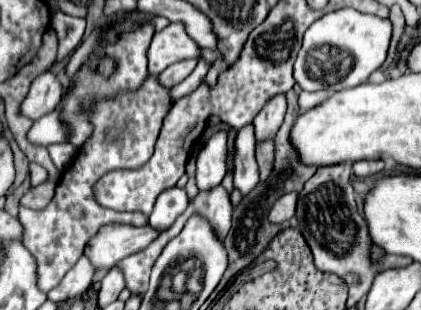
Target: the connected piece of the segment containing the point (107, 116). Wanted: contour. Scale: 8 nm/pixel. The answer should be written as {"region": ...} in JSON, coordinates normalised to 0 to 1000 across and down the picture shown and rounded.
{"region":[[[354,239],[344,252],[344,265],[321,297],[287,297],[273,316],[254,316],[254,323],[230,329],[221,342],[216,368],[211,368],[211,394],[221,400],[221,432],[188,477],[188,497],[173,516],[173,529],[150,555],[150,568],[145,568],[145,581],[131,606],[131,632],[116,652],[116,665],[102,671],[102,677],[45,671],[40,710],[55,729],[55,787],[78,819],[78,832],[88,845],[88,923],[93,923],[93,935],[116,942],[121,929],[131,929],[145,910],[145,897],[159,884],[159,871],[173,865],[178,845],[197,826],[202,787],[235,742],[235,729],[259,723],[259,716],[297,716],[297,723],[311,723],[311,729],[344,729],[349,723],[349,703],[335,684],[273,684],[273,677],[235,665],[221,639],[221,594],[230,587],[230,574],[240,574],[245,561],[254,561],[264,548],[316,548],[316,542],[340,535],[359,510],[368,452],[378,439],[378,419],[382,419],[382,394],[387,394],[392,368],[401,361],[406,335],[411,335],[411,323],[406,323],[401,284],[382,277],[373,245],[363,245],[363,239]]]}

